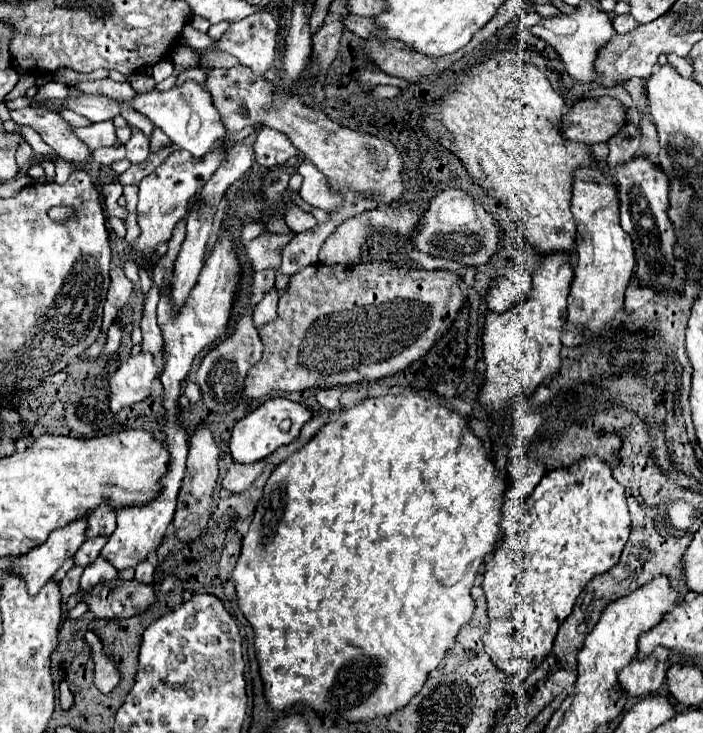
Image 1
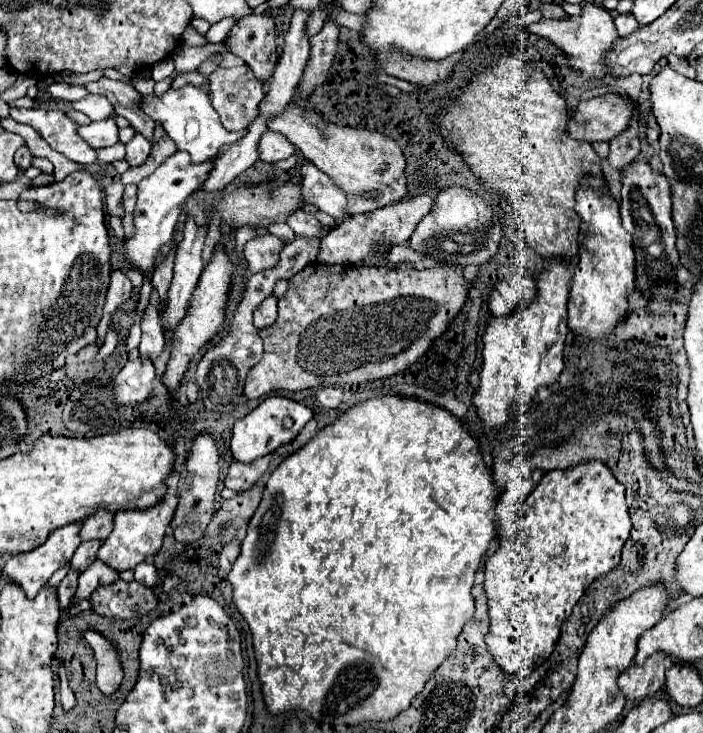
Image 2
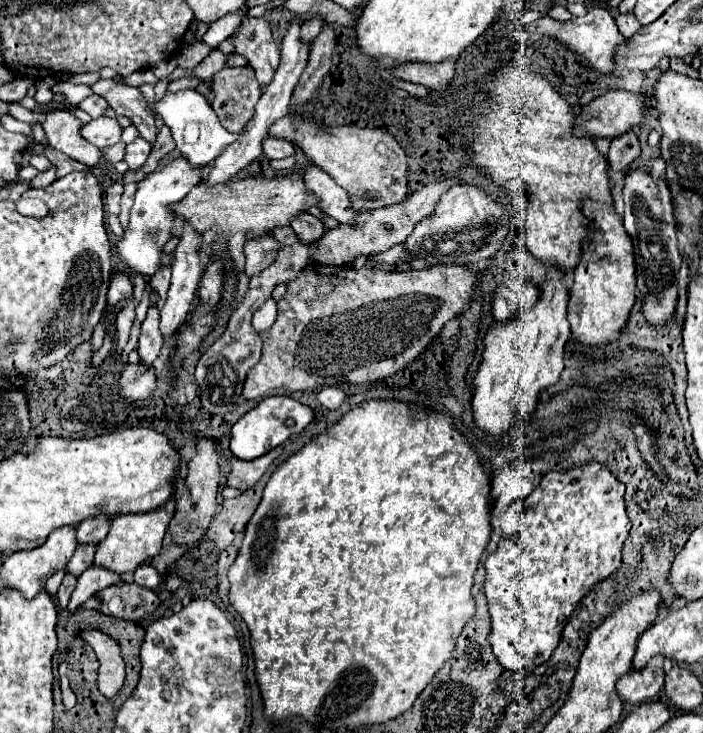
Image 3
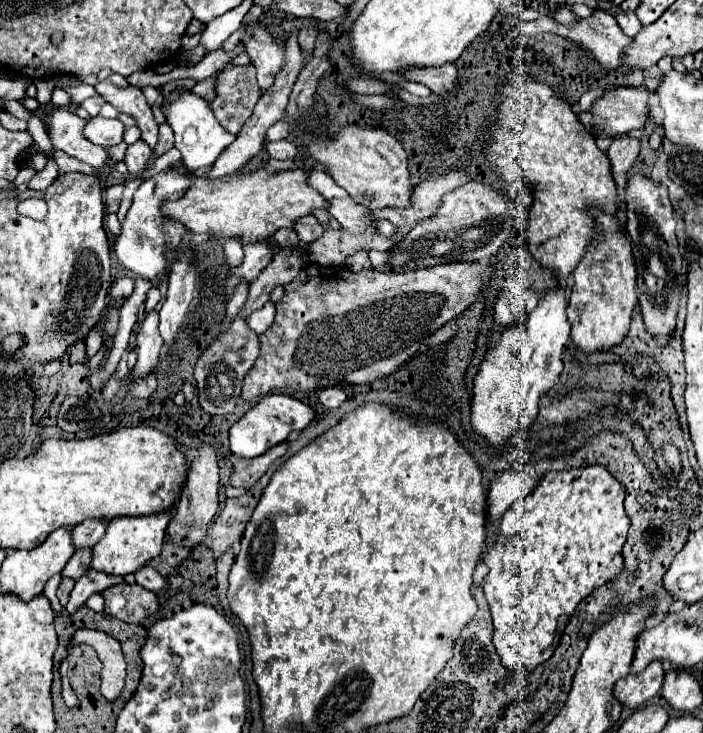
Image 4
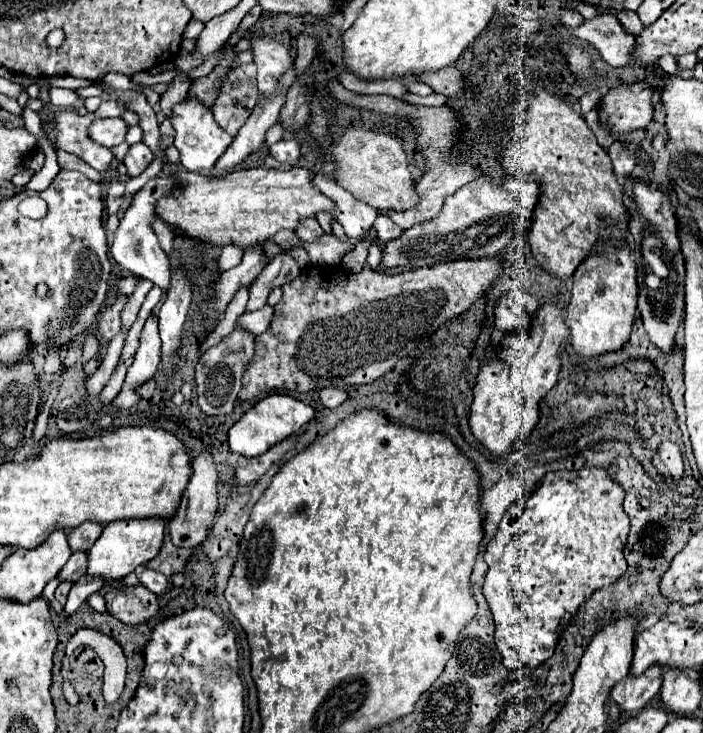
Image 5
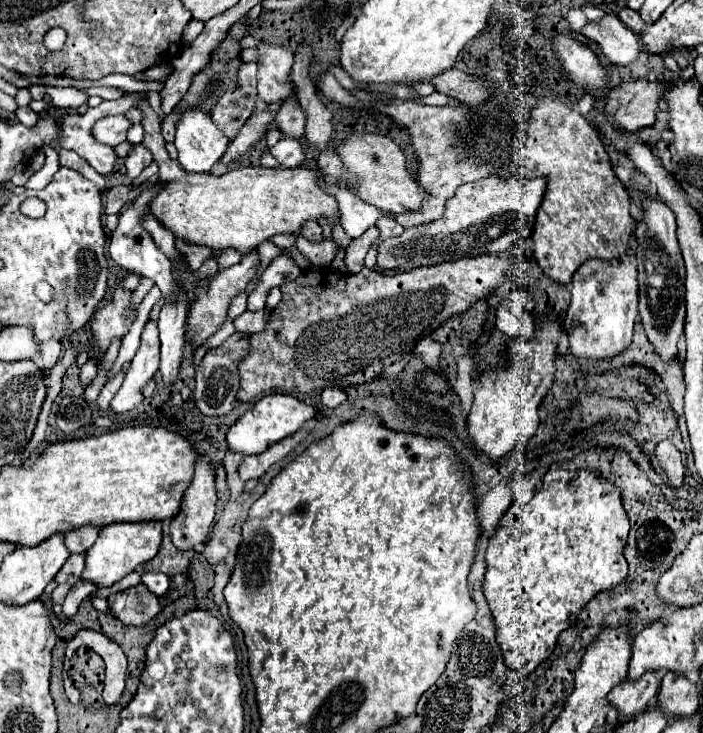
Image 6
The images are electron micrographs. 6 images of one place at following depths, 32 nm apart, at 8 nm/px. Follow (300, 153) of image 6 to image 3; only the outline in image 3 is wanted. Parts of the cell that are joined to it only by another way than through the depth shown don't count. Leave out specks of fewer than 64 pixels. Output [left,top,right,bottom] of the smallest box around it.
[262,136,296,160]

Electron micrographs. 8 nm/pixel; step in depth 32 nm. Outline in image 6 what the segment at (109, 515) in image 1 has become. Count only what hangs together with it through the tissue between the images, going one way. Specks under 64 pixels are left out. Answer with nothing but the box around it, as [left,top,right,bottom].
[64,526,98,554]

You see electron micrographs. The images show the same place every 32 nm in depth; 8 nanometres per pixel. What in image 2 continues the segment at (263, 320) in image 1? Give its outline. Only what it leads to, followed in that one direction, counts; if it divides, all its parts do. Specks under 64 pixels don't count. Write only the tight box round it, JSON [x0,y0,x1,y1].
[253,294,278,330]

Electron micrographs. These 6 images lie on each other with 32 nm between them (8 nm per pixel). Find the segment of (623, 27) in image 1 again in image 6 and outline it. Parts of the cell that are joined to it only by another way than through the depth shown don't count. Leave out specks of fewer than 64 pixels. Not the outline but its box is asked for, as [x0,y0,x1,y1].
[618,6,646,32]

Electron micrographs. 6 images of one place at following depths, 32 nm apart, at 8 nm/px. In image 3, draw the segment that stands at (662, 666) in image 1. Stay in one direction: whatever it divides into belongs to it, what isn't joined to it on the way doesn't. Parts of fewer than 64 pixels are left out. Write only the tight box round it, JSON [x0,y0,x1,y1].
[616,656,664,706]

